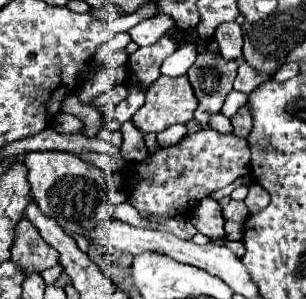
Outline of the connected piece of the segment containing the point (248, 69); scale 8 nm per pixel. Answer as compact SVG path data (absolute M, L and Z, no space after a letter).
M242 62L238 66L238 76L234 80L234 90L242 90L244 94L250 94L254 88L258 88L264 80L268 80L268 74L254 70L250 64Z

